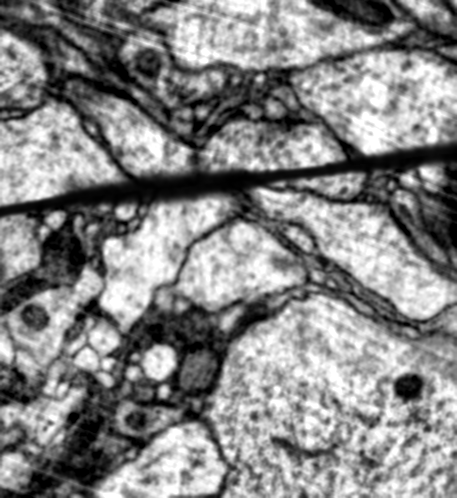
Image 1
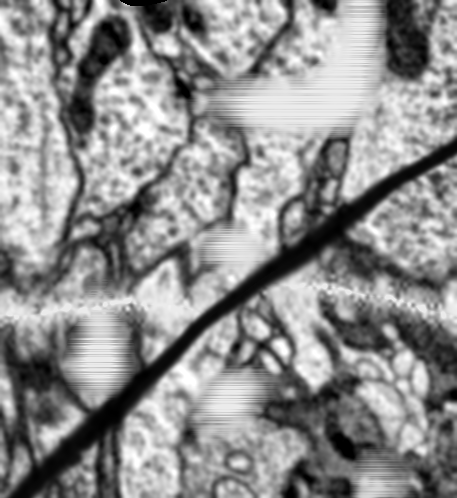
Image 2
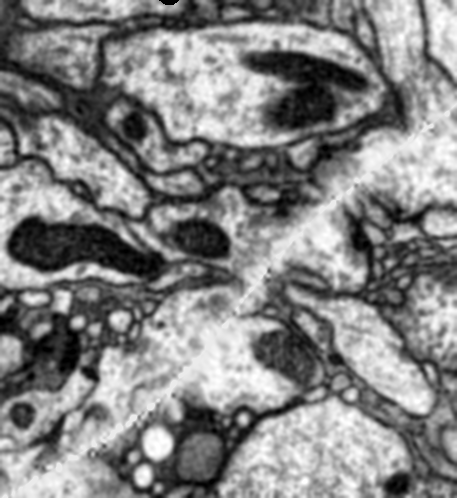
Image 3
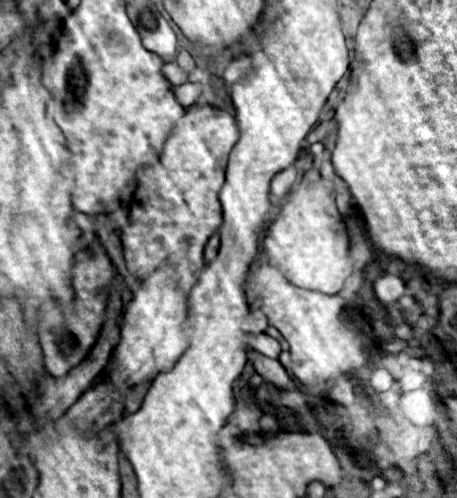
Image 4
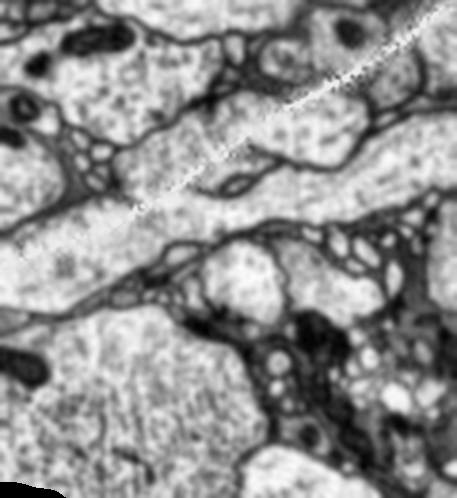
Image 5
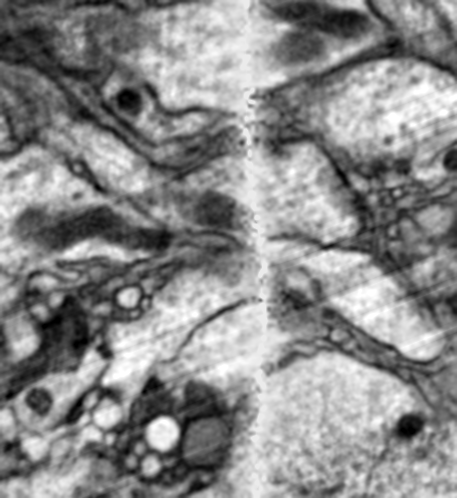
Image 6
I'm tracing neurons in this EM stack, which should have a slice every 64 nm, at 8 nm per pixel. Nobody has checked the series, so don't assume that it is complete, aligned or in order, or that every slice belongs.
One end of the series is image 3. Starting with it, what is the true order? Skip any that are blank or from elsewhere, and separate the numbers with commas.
3, 6, 1, 4, 5, 2

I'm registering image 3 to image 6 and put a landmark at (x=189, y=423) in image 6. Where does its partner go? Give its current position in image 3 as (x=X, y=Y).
(x=185, y=436)

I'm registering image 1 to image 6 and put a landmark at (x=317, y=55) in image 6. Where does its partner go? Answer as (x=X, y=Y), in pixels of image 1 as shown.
(x=331, y=37)

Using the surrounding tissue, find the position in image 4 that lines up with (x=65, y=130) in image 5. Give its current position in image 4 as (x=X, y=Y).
(x=168, y=57)

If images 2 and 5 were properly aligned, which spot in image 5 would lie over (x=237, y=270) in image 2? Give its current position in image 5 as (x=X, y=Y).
(x=245, y=208)

